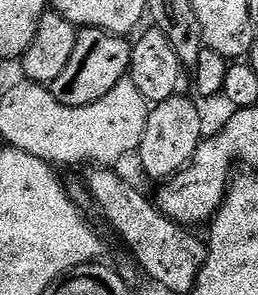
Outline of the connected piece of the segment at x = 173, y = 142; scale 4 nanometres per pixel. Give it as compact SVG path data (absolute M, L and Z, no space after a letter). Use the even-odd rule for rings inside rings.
M183 94L172 95L149 110L146 133L140 142L140 167L152 179L167 181L183 171L202 142L201 118L195 98L183 99Z

